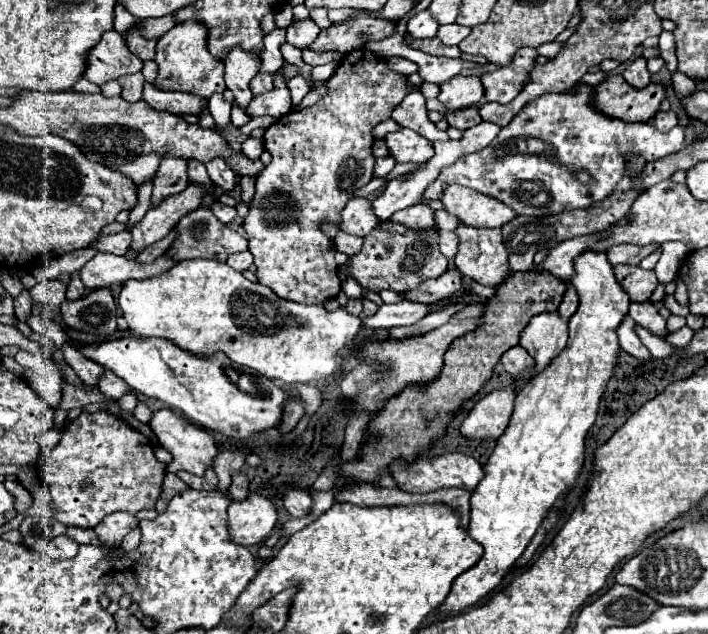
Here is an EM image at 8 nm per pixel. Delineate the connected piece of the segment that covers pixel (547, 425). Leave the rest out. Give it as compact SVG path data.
M586 249L584 253L580 253L580 255L574 259L574 277L572 277L570 283L572 283L572 285L576 287L576 291L578 291L580 307L578 307L578 311L576 311L576 313L572 315L572 319L570 319L570 337L568 337L568 343L566 343L566 347L554 357L554 361L552 361L542 373L538 373L524 389L520 389L520 393L516 395L518 399L516 399L514 413L512 413L512 417L510 417L508 429L506 429L506 433L498 439L498 445L496 445L492 457L490 457L488 463L484 465L484 473L486 473L486 475L484 475L484 479L478 483L478 487L474 489L472 499L470 499L470 501L472 501L472 511L470 511L470 537L476 539L476 541L484 547L484 555L482 555L482 559L480 559L470 571L462 573L462 575L452 583L452 589L450 589L448 597L446 597L446 601L440 605L440 611L444 611L444 613L460 613L460 611L464 611L464 609L468 609L468 607L474 607L482 597L486 597L486 595L502 581L502 577L504 577L504 575L508 573L508 569L520 559L520 555L524 553L524 549L526 549L528 543L532 541L532 537L534 537L536 529L540 527L540 523L544 521L548 509L556 503L556 499L558 499L560 495L566 495L566 493L574 487L574 481L576 481L576 477L578 477L578 471L580 471L580 467L582 467L582 463L584 463L584 439L586 439L588 429L594 425L594 419L596 419L598 407L600 407L600 399L602 399L602 395L606 393L606 385L608 385L608 381L614 377L614 367L616 367L616 363L618 363L618 351L620 351L620 343L618 343L616 329L618 329L618 325L622 323L622 319L626 317L626 313L628 313L630 297L628 297L628 293L622 289L622 285L618 283L616 275L614 275L614 271L612 271L612 265L608 263L606 251Z

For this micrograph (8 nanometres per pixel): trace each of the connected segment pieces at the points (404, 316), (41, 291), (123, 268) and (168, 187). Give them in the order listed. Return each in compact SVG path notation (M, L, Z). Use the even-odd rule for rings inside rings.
M400 301L400 303L392 303L392 305L382 305L376 315L362 317L362 321L368 329L392 329L392 327L416 323L422 317L426 317L428 313L430 313L430 305Z
M50 279L50 281L42 281L38 283L34 289L30 289L30 295L34 301L38 301L40 305L46 305L50 309L58 309L60 303L66 299L66 283L58 281L58 279Z
M98 253L80 269L80 279L88 289L110 287L114 283L126 283L130 279L150 279L154 275L162 275L172 269L178 261L174 261L168 253L160 255L156 261L144 265L136 259L118 257L112 253Z
M164 159L154 175L154 191L150 207L158 207L166 197L182 193L188 187L186 161L184 159Z

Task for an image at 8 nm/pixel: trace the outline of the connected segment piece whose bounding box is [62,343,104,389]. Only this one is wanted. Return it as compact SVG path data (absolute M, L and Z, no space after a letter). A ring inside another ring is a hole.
M70 343L64 345L64 357L66 357L66 363L76 371L76 375L88 385L88 387L96 387L98 389L98 379L102 377L104 373L104 367L86 359L78 349L74 349Z

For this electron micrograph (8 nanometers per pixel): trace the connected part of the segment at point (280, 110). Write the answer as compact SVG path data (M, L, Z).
M276 73L274 89L254 97L250 101L250 105L246 107L246 115L248 117L272 115L272 117L280 119L282 115L290 113L290 107L292 107L292 101L290 101L290 91L286 87L286 81L280 77L280 73Z

